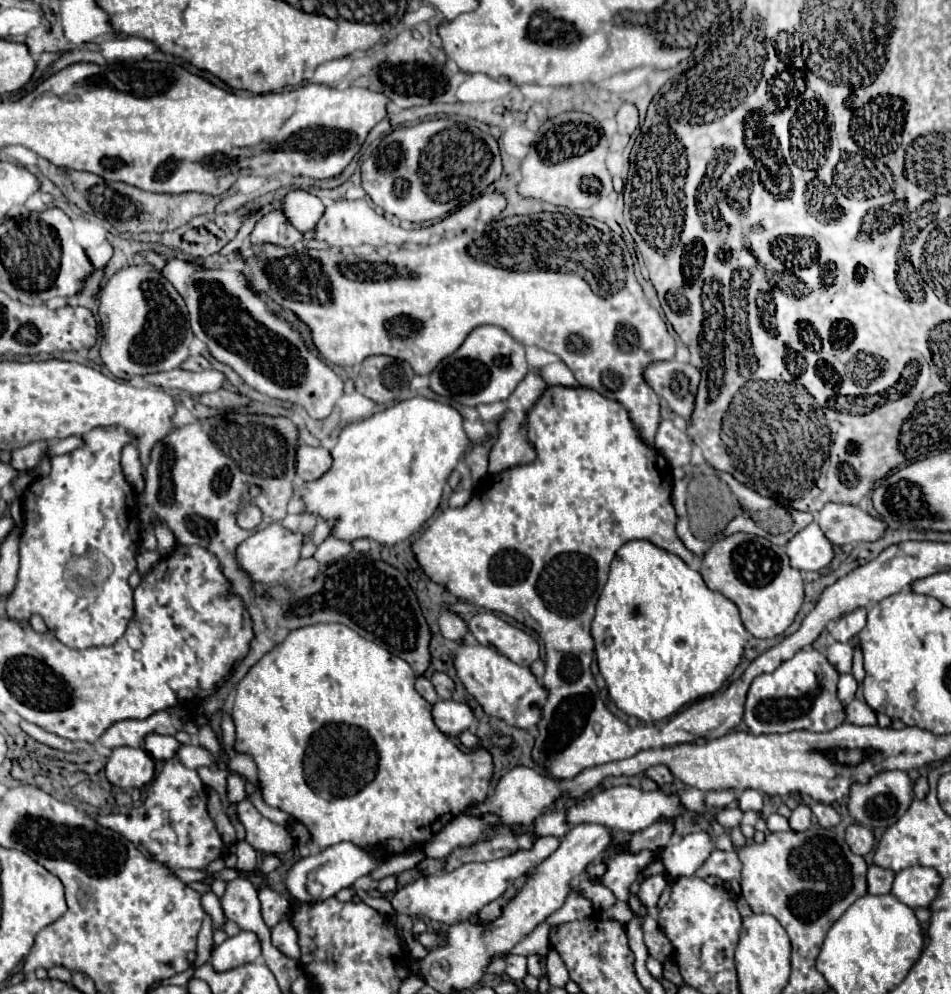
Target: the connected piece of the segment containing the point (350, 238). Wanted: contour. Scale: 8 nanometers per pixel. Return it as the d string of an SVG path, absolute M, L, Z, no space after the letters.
M337 200L329 208L325 208L325 214L321 216L317 228L315 228L315 240L327 242L329 246L337 248L357 248L361 244L369 246L385 246L385 244L401 244L403 242L403 230L387 222L383 216L379 216L365 200Z

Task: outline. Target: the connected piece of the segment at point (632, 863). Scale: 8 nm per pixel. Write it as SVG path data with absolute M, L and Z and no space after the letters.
M613 832L613 840L601 858L607 870L599 878L599 882L607 886L617 896L617 900L629 898L629 886L635 882L637 874L643 872L655 860L655 852L651 850L631 852L629 840L631 834L623 834L623 838L617 840Z

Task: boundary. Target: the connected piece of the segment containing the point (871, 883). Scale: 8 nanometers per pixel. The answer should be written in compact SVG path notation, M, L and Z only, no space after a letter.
M869 866L867 872L867 894L887 894L893 884L893 872L879 868L879 866Z

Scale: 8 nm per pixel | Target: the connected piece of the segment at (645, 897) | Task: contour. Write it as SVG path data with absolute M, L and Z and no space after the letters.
M655 874L655 876L649 876L645 882L641 882L641 888L637 892L641 904L651 910L657 906L657 900L659 896L663 894L663 890L667 888L667 878L663 874Z

